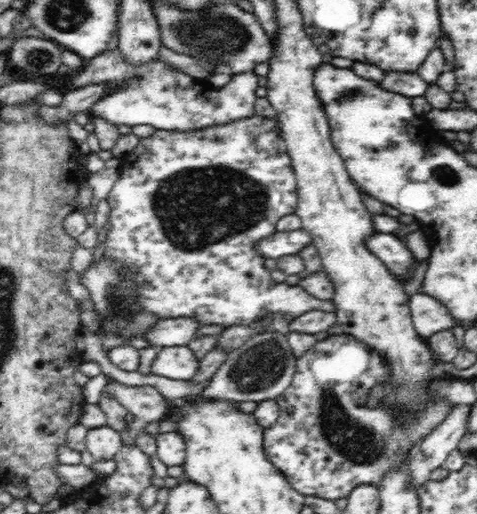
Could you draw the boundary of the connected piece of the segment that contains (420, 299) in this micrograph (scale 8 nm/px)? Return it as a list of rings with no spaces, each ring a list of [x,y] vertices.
[[[419,291],[408,302],[415,331],[423,338],[455,326],[448,309],[434,297]]]

